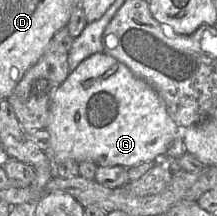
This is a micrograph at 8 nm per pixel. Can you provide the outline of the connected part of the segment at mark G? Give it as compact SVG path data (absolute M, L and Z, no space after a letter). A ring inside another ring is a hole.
M96 53L83 60L69 74L51 97L49 123L46 127L50 134L50 145L44 150L48 163L35 167L35 179L30 186L45 188L46 184L57 177L57 164L74 160L77 163L92 162L97 166L124 166L131 168L155 161L166 152L179 134L179 127L170 117L166 106L157 91L146 81L137 77L123 63L106 53Z

